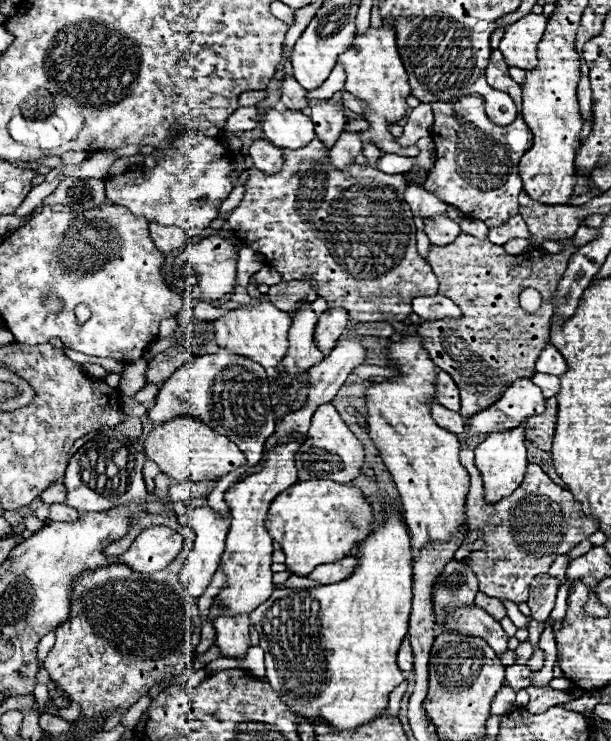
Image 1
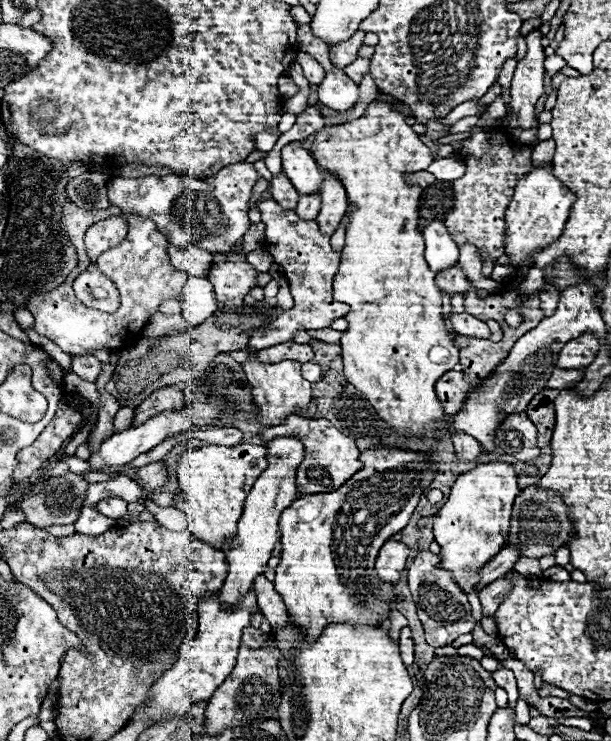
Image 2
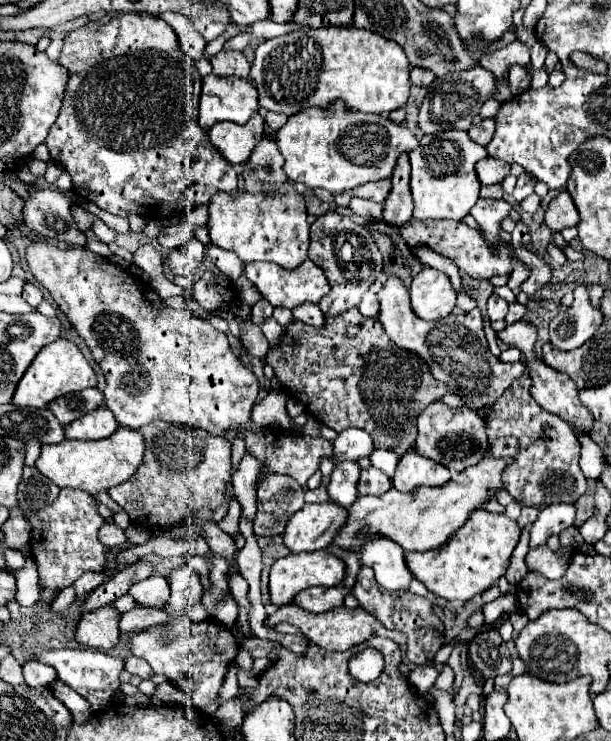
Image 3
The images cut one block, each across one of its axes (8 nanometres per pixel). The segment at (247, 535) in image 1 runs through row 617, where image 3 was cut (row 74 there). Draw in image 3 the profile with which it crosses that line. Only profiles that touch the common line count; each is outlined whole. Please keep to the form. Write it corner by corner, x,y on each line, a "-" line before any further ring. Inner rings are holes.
208,74
202,82
200,126
210,128
224,120
246,124
260,108
256,92
250,78

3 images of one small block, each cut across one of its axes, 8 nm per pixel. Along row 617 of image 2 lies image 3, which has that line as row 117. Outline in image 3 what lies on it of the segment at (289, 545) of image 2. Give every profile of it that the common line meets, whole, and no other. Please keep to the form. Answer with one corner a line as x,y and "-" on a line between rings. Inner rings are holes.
334,100
330,108
308,108
298,112
298,116
290,116
288,122
276,132
276,144
286,158
284,172
292,182
302,182
308,188
324,188
332,194
352,190
372,180
390,178
398,156
402,152
412,152
414,148
418,148
416,136
404,124
394,124
388,116
350,112
350,108
340,100

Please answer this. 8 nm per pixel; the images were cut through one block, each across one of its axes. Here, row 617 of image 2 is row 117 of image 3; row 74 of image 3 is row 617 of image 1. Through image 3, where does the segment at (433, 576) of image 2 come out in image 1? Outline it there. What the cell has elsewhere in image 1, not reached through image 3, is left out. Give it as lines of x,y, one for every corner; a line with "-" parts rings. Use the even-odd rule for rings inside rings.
476,604
454,608
446,616
446,624
442,624
442,628
452,630
452,632
464,632
466,636
478,636
478,638
486,640
488,646
496,654
506,652
506,644
508,644
506,632
498,624
498,620
494,620
490,614
486,614

